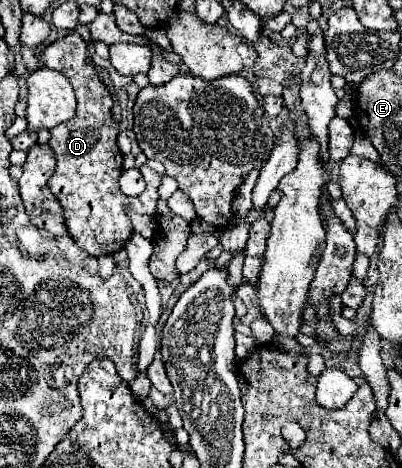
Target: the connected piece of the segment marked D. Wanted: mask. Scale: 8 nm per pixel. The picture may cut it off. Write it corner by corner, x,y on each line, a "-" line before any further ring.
69,32
65,38
55,40
41,54
41,62
47,68
59,70
69,78
77,96
75,116
51,130
49,146
55,154
57,168
49,180
49,188
63,206
63,216
67,218
67,228
73,240
97,258
101,254
119,252
133,234
133,224
127,216
127,210
149,216
155,214
161,178
147,165
143,165
140,172
147,182
147,188
141,196
129,198
121,192
119,176
123,170
123,154
117,148
119,124
111,118
113,100
107,86
99,80
95,68
87,64
87,58
87,44
79,32

